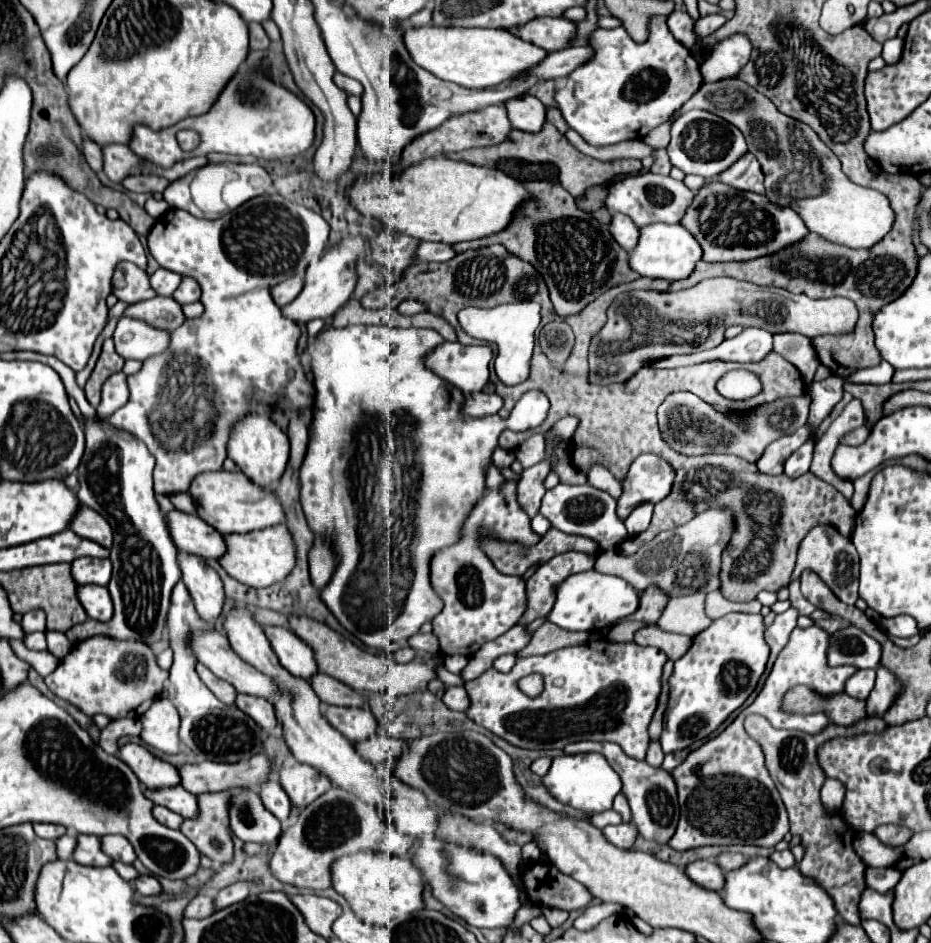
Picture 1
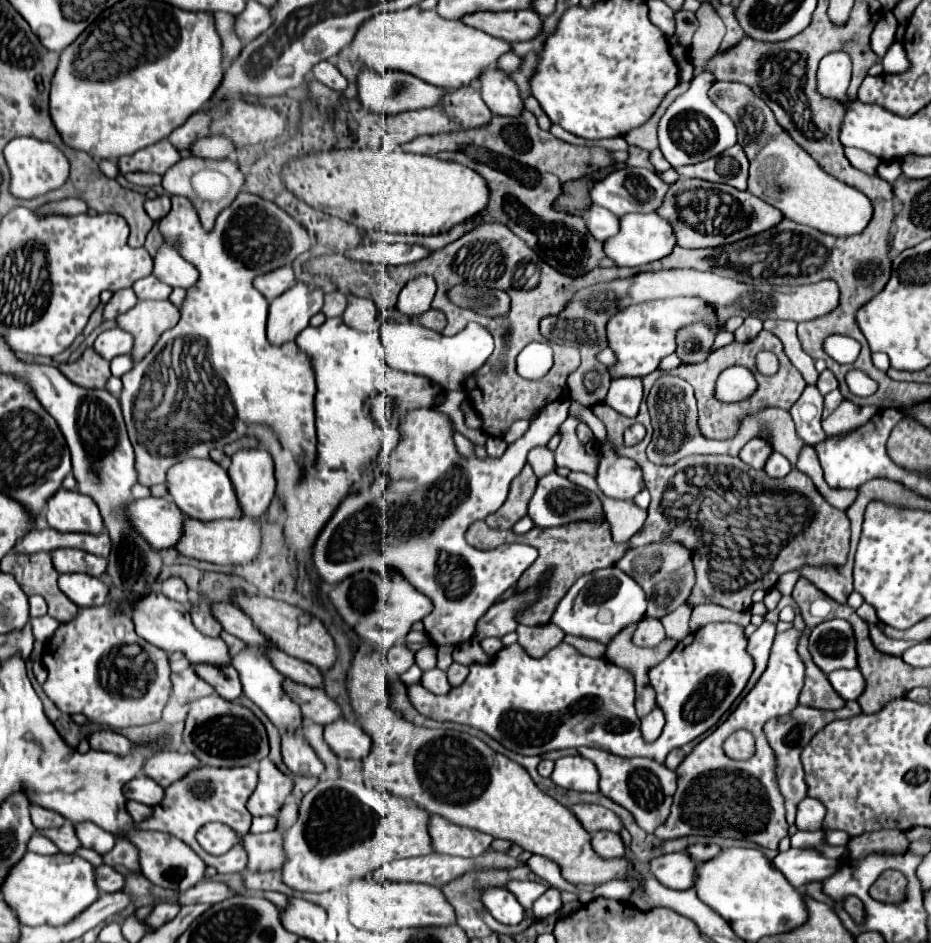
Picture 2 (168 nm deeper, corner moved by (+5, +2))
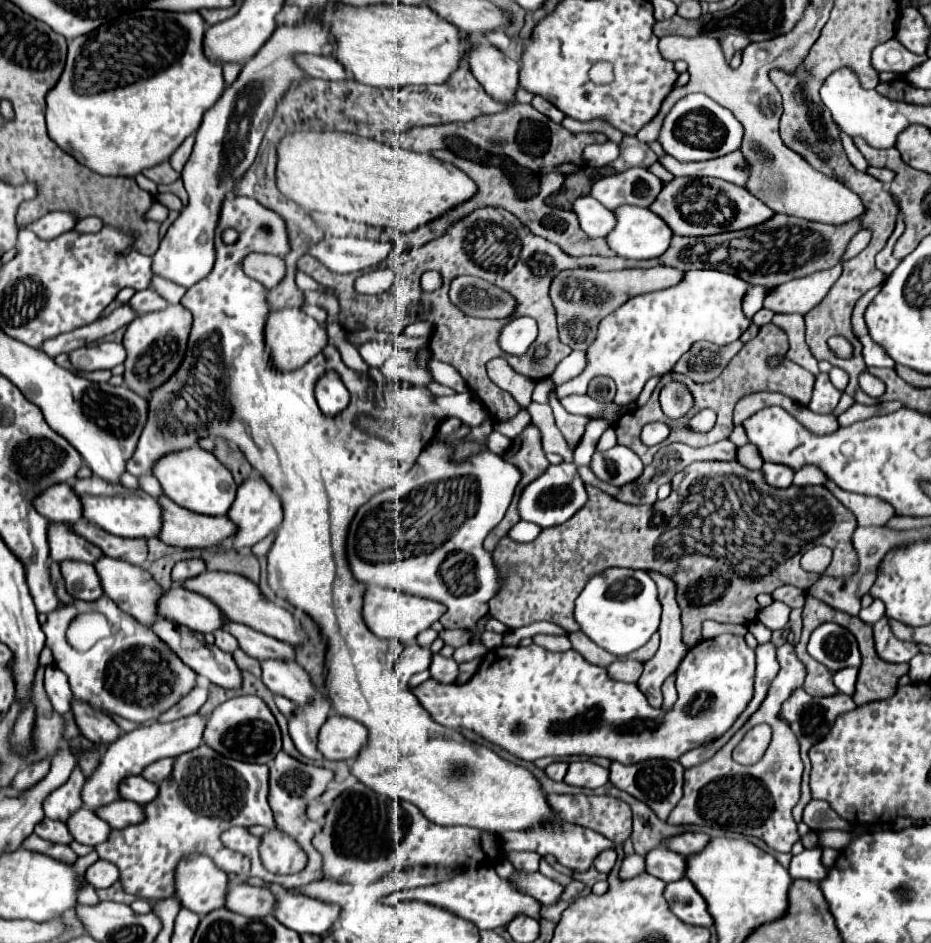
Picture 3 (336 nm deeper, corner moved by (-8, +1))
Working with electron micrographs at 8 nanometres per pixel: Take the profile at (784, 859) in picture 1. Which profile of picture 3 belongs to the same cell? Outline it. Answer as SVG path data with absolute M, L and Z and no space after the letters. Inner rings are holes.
M811 847L805 849L801 855L795 855L789 865L789 875L793 879L809 879L819 883L819 879L829 873L821 861L821 855L823 855L821 847Z

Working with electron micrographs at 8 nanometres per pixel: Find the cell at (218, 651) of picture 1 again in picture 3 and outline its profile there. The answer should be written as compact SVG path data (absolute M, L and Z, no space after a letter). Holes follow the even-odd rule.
M101 557L97 561L95 569L99 573L99 579L101 579L101 585L103 585L103 591L107 593L107 597L111 597L125 613L133 615L145 627L153 627L153 623L163 619L159 615L159 599L165 593L165 589L161 585L157 585L155 579L147 571L143 571L131 563L125 563L121 559L111 559L111 557L105 557L105 559Z

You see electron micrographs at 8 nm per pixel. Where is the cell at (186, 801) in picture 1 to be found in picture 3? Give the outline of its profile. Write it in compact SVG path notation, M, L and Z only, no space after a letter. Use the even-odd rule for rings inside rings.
M127 777L121 781L119 785L119 791L121 791L121 797L123 799L129 799L129 801L135 801L139 805L147 805L151 803L157 795L159 795L159 787L143 777Z

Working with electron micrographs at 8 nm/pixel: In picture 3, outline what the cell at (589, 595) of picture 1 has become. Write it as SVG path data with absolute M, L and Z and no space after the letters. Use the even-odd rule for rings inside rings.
M613 567L591 577L575 601L575 621L579 623L581 631L599 647L619 657L645 645L657 631L659 617L661 603L657 599L655 583L645 571L635 569Z

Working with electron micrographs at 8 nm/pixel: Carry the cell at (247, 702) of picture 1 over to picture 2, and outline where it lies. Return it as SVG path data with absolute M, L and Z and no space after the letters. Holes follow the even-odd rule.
M192 664L196 674L208 682L222 698L238 700L242 696L242 684L238 680L238 672L234 666L208 666L208 664Z

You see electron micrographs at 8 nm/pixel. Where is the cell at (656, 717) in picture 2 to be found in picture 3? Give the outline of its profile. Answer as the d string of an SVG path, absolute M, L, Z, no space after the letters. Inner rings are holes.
M673 675L665 681L663 685L663 709L665 711L671 711L673 705L677 701L677 691L675 691L675 681L673 681Z

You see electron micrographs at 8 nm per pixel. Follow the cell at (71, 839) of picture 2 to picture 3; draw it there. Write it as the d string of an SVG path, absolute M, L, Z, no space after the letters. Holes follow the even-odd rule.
M43 819L41 823L37 823L35 827L35 833L47 841L53 841L53 843L65 843L69 845L73 841L73 835L71 831L67 829L65 823L61 821L51 821L51 819Z

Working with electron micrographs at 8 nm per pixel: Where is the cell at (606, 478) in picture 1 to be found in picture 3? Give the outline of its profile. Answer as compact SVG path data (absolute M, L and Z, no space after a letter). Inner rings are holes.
M555 395L551 397L551 409L553 409L553 415L555 415L557 427L561 429L565 441L569 443L569 449L575 451L575 447L579 445L579 441L581 441L581 437L583 437L583 433L585 433L585 429L587 429L587 423L593 421L593 419L585 419L585 417L581 417L581 415L571 415L571 413L567 413L567 411L561 407L561 403L559 403L559 399L557 399Z

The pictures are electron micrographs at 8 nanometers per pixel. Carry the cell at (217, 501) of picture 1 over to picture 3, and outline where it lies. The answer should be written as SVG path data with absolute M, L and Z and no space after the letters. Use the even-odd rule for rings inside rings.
M201 447L165 455L163 459L157 461L153 475L159 479L163 493L169 499L173 499L177 505L181 505L189 511L197 511L203 515L213 515L213 517L227 515L227 511L233 505L235 493L237 493L237 485L233 481L231 471L213 453L209 453Z

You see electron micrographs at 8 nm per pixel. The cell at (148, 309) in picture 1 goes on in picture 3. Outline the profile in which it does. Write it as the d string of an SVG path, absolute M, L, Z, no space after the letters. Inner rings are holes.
M169 305L163 311L151 311L131 321L123 337L127 349L127 361L123 363L125 365L123 377L127 387L133 389L137 395L147 397L151 389L165 383L183 359L189 329L191 329L191 313L183 305Z

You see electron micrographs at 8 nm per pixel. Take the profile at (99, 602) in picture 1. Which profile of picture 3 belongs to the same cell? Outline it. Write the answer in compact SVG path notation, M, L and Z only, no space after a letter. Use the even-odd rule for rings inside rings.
M65 561L61 563L61 573L65 579L67 593L75 599L93 601L103 597L101 579L93 565L89 563L77 563L77 561Z

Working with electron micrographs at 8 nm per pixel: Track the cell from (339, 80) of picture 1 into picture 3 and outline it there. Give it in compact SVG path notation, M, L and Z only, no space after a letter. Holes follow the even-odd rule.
M297 55L295 59L299 67L315 79L325 79L325 81L345 81L347 73L341 63L333 57L321 57L321 55Z

